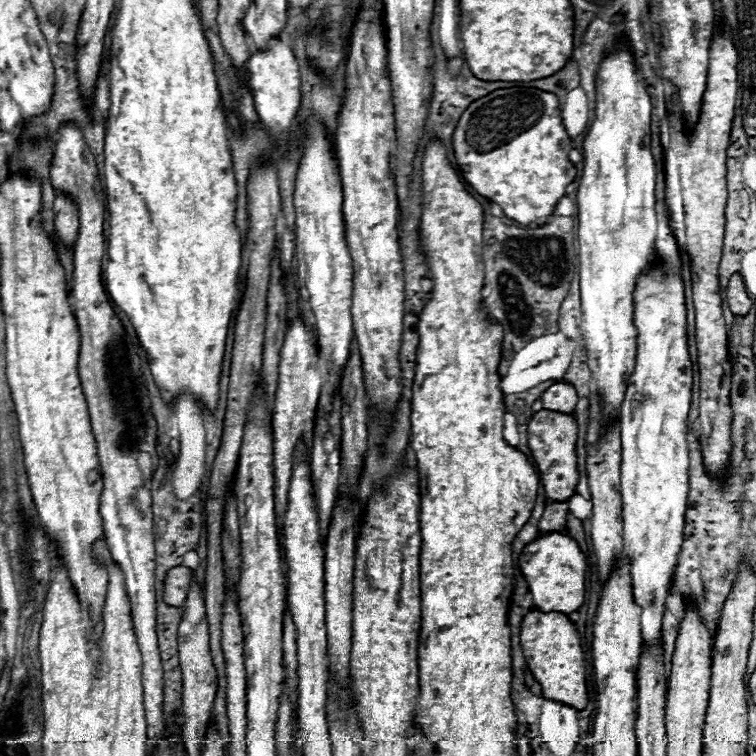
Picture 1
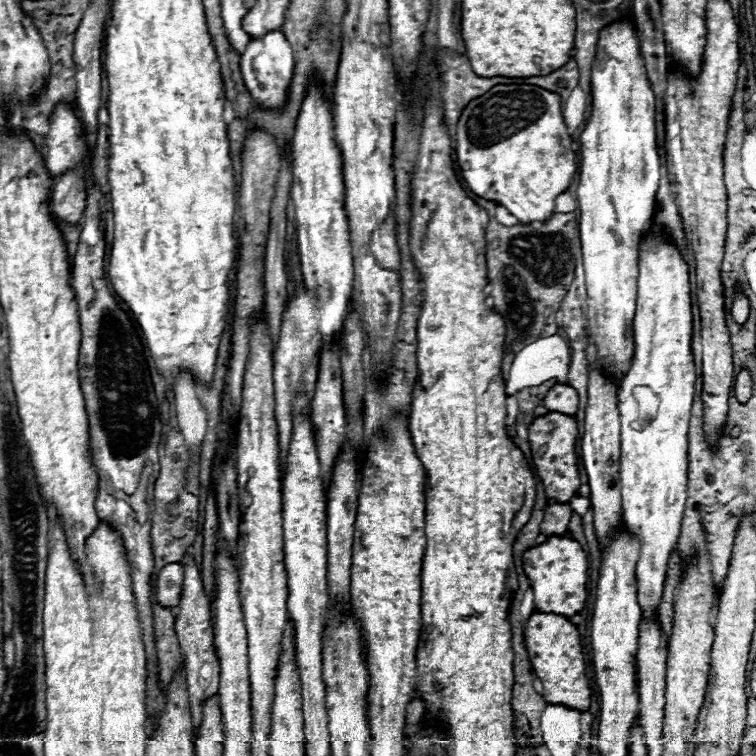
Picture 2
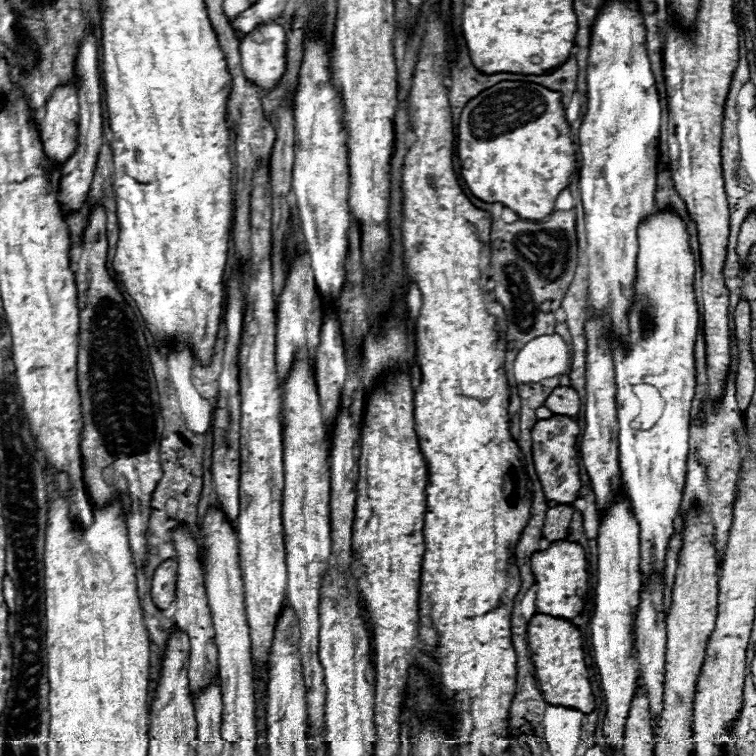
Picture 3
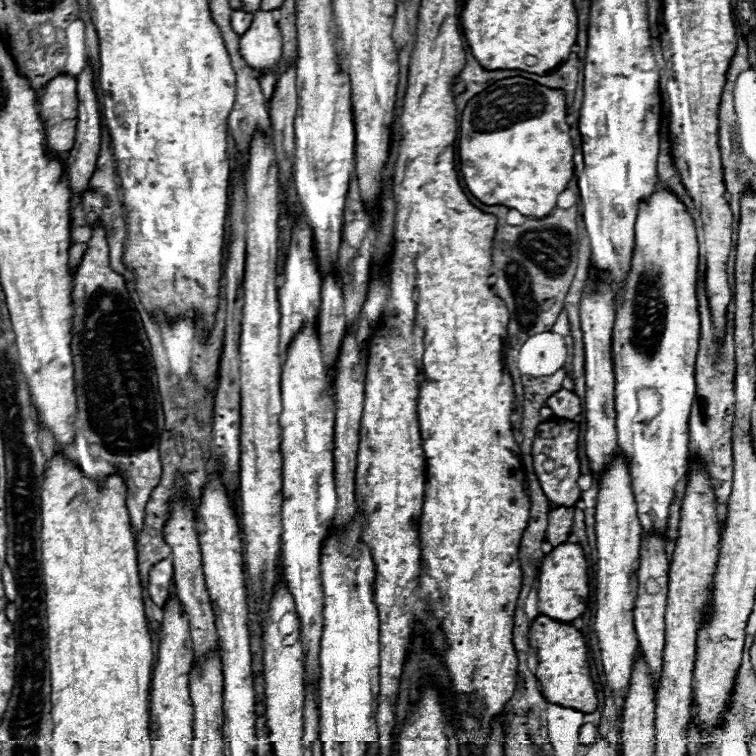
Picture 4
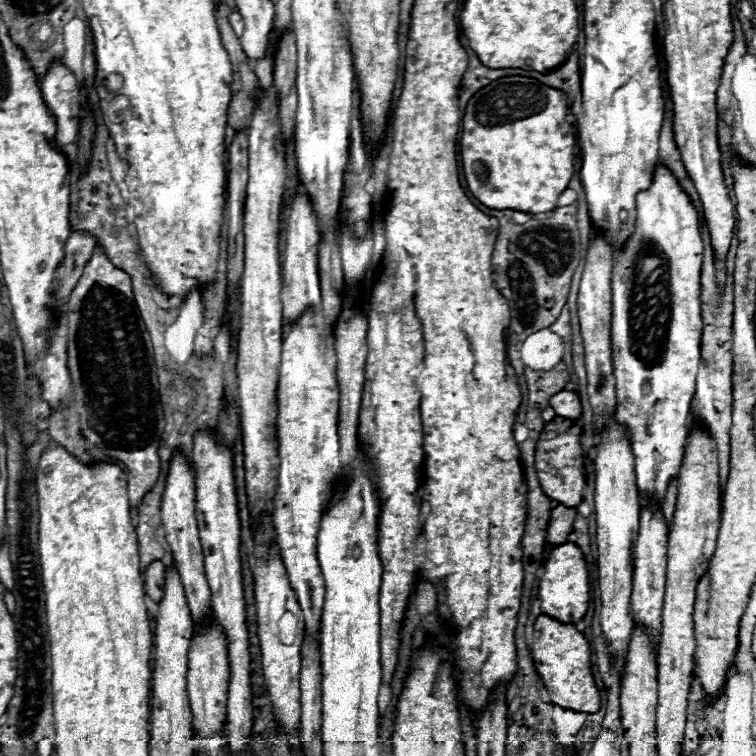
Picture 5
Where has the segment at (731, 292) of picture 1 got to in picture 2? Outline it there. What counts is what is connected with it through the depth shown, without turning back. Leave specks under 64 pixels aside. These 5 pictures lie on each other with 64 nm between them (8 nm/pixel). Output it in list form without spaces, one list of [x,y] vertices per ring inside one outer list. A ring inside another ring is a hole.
[[[738,285],[735,289],[735,297],[730,308],[730,314],[732,318],[738,322],[738,324],[744,324],[748,320],[748,312],[750,312],[750,303],[749,300],[743,295],[741,291],[738,291]]]

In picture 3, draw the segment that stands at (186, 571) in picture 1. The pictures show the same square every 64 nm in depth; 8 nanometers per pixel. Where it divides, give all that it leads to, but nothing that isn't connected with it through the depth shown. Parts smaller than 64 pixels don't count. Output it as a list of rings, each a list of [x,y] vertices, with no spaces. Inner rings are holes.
[[[176,560],[164,562],[154,572],[150,592],[152,592],[152,600],[162,610],[168,608],[174,602],[174,598],[176,598],[176,574],[178,574]]]

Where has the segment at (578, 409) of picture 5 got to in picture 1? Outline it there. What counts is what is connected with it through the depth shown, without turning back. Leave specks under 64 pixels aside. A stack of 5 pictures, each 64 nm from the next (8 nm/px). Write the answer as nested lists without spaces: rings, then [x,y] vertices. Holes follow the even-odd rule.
[[[556,382],[552,384],[544,394],[542,394],[542,404],[546,410],[554,410],[554,412],[564,412],[564,414],[572,414],[574,406],[578,402],[576,390],[572,384],[568,382]]]

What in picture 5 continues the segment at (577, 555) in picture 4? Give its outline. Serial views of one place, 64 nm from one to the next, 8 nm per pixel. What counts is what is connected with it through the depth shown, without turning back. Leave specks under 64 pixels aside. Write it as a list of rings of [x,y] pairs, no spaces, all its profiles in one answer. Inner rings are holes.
[[[576,544],[556,546],[548,554],[544,573],[539,578],[538,598],[540,598],[542,614],[548,614],[550,618],[562,624],[572,624],[576,620],[582,620],[590,602],[590,584],[588,584],[588,568],[584,554]]]

